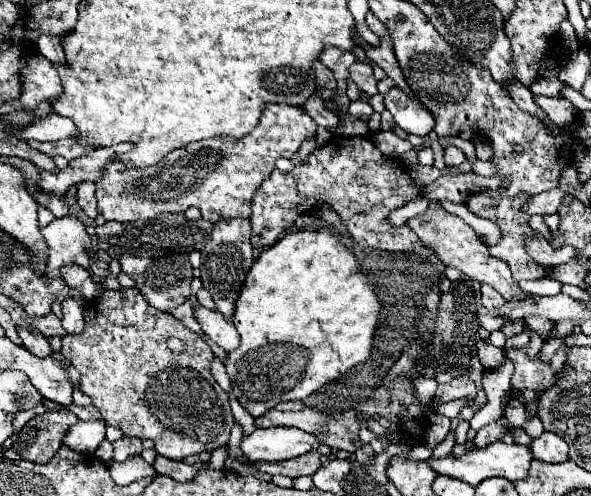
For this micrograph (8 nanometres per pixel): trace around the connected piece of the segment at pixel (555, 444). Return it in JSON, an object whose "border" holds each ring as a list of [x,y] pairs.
{"border":[[[544,432],[542,436],[538,436],[532,442],[530,450],[532,450],[534,458],[548,462],[548,464],[560,464],[560,462],[568,460],[568,444],[552,432]]]}

